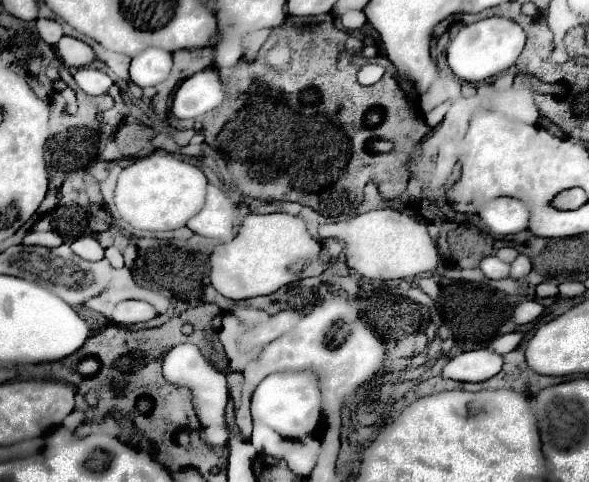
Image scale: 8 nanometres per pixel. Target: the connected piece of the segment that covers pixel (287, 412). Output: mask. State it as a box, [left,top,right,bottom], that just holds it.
[250,372,320,438]

